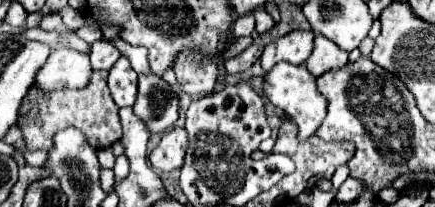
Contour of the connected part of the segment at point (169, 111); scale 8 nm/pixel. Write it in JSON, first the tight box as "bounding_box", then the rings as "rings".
{"bounding_box":[133,75,179,135],"rings":[[[139,75],[139,93],[133,105],[135,115],[147,123],[151,135],[165,133],[175,127],[179,117],[179,99],[171,85],[157,75]]]}

